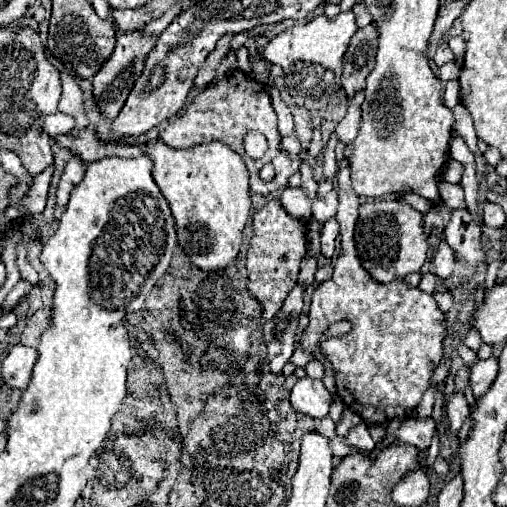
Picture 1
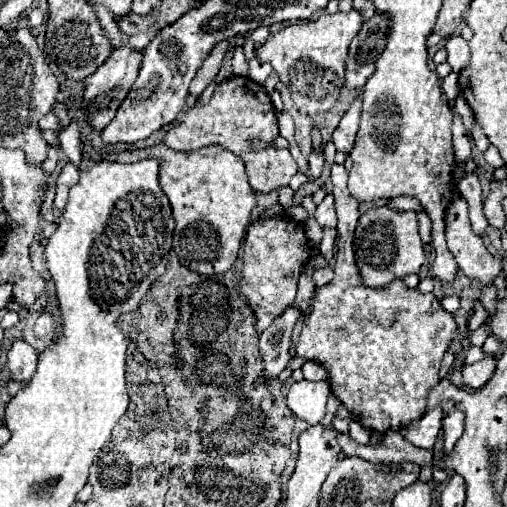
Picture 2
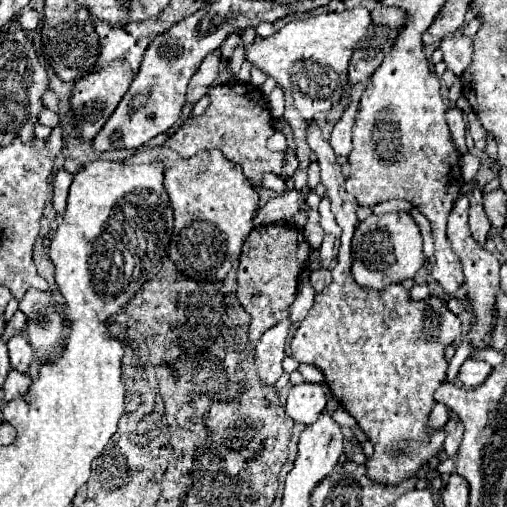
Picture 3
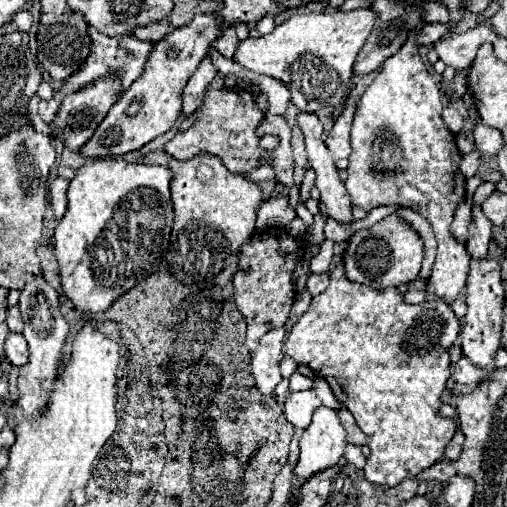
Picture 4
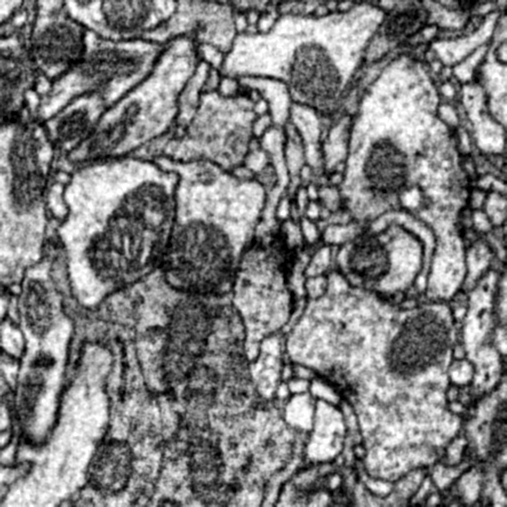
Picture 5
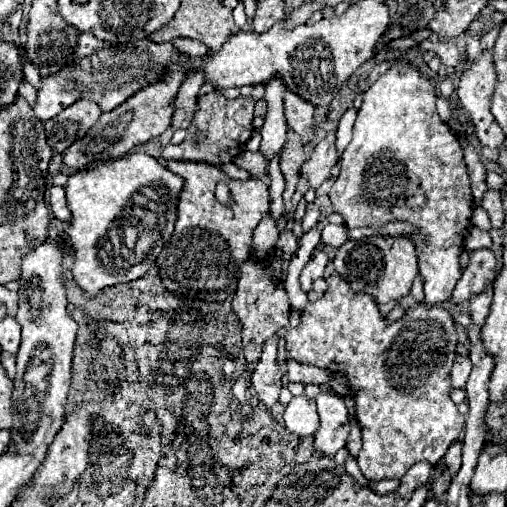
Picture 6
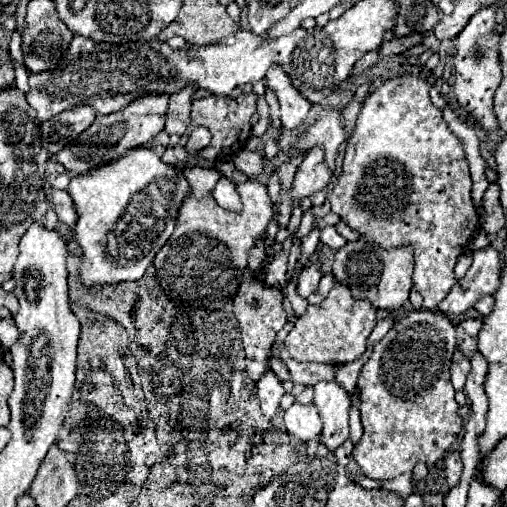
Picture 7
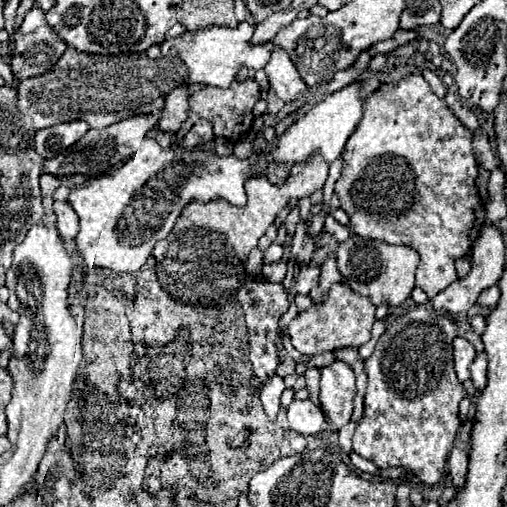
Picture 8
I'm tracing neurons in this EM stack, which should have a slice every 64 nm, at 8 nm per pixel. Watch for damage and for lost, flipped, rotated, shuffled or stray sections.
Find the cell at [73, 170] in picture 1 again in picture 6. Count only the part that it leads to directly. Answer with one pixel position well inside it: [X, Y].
[58, 199]

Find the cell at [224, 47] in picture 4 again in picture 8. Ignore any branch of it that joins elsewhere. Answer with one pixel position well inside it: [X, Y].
[202, 8]

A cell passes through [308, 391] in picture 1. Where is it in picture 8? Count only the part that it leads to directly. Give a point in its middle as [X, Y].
[305, 418]

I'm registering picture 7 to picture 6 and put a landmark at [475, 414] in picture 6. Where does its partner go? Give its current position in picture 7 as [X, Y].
[475, 414]

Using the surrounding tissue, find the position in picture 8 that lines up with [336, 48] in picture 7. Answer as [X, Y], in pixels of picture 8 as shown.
[339, 39]

